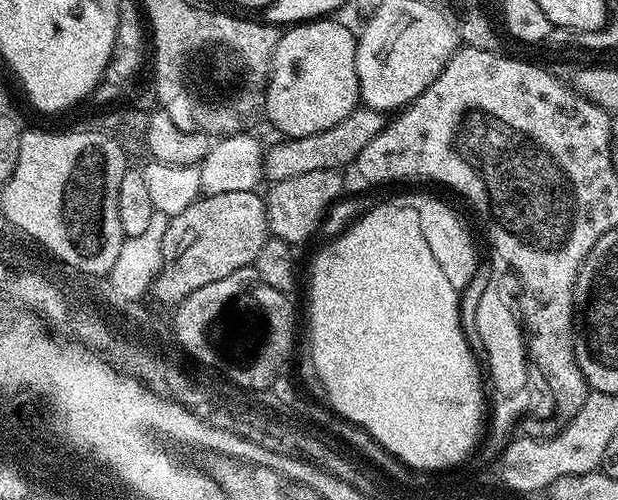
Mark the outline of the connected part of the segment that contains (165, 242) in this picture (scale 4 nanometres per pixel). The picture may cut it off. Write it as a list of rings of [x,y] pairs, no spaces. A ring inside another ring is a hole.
[[[256,190],[246,192],[222,192],[200,196],[180,214],[169,217],[166,236],[162,240],[162,256],[160,271],[156,273],[154,295],[169,308],[184,301],[190,292],[202,288],[206,284],[214,284],[214,280],[222,280],[222,276],[230,276],[230,272],[238,272],[251,267],[256,261],[262,244],[268,241],[268,207],[263,197],[259,198]]]

